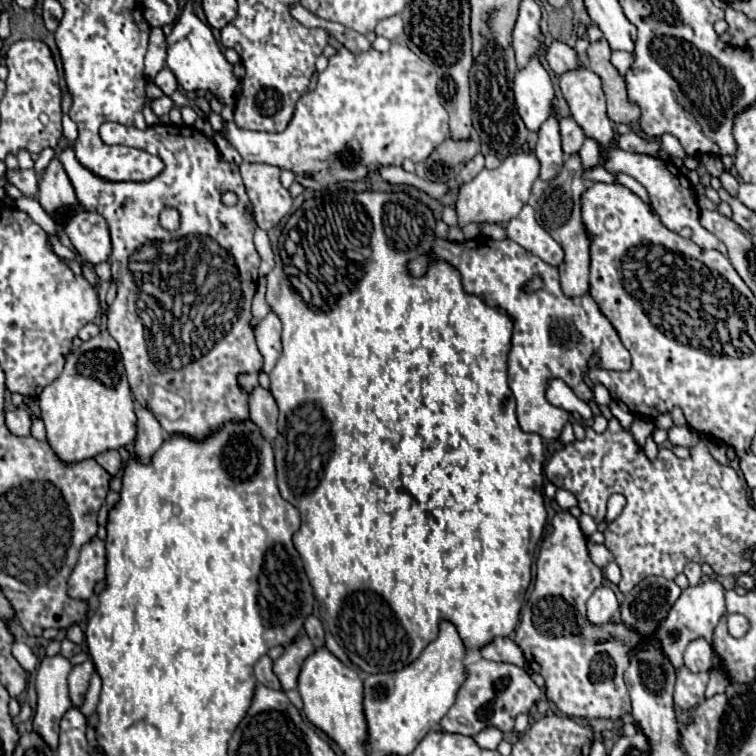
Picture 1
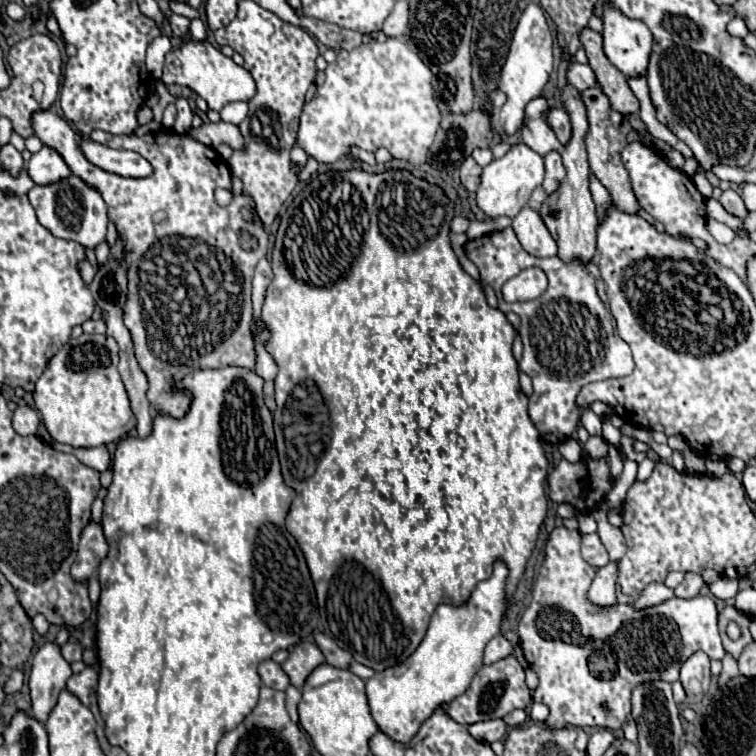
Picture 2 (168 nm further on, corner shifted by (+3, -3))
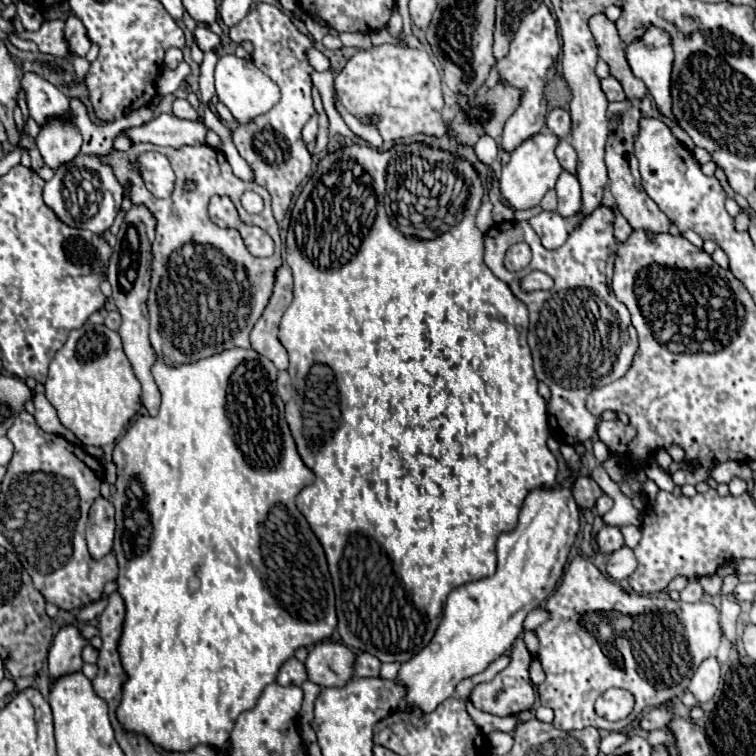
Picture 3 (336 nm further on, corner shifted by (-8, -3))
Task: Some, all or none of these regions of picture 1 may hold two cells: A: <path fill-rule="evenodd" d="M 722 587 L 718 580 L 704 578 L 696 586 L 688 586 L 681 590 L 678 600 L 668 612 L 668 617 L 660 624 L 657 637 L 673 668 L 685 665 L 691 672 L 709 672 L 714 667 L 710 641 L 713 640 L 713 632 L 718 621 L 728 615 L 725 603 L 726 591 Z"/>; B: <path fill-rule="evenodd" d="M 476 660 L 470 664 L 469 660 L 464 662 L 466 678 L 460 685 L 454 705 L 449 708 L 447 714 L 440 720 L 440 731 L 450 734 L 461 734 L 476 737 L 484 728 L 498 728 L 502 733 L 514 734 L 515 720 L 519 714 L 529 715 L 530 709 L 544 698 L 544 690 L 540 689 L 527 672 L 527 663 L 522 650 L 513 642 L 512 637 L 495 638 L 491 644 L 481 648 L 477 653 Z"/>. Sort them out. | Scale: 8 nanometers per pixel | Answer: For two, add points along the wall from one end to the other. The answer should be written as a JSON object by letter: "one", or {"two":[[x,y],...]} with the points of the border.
{"A":{"two":[[709,642],[701,636],[692,639],[683,651],[683,664]]},"B":{"two":[[477,656],[501,662],[525,667]]}}

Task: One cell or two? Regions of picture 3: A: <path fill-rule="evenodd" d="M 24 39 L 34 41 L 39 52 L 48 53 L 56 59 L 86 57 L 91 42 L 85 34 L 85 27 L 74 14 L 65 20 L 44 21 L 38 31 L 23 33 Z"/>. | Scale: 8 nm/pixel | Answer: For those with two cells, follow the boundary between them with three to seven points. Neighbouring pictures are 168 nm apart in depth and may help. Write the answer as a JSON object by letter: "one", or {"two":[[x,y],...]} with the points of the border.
{"A":{"two":[[65,20],[63,39],[67,44],[67,50],[73,56]]}}

